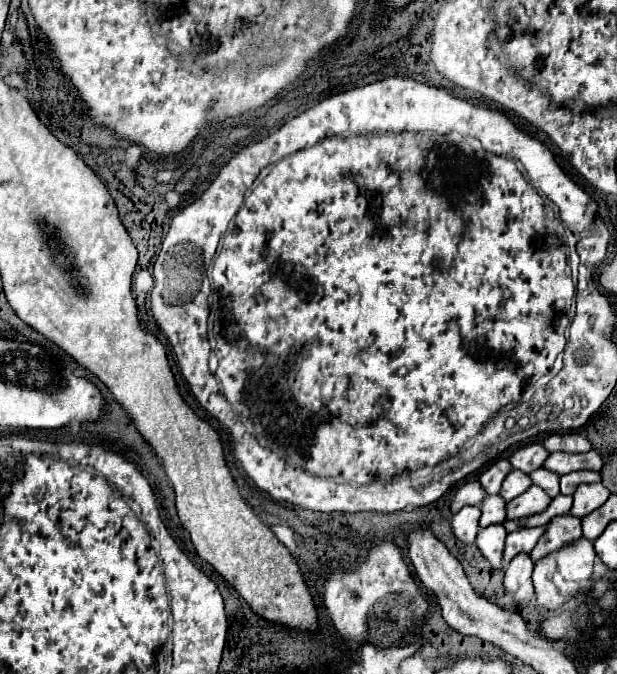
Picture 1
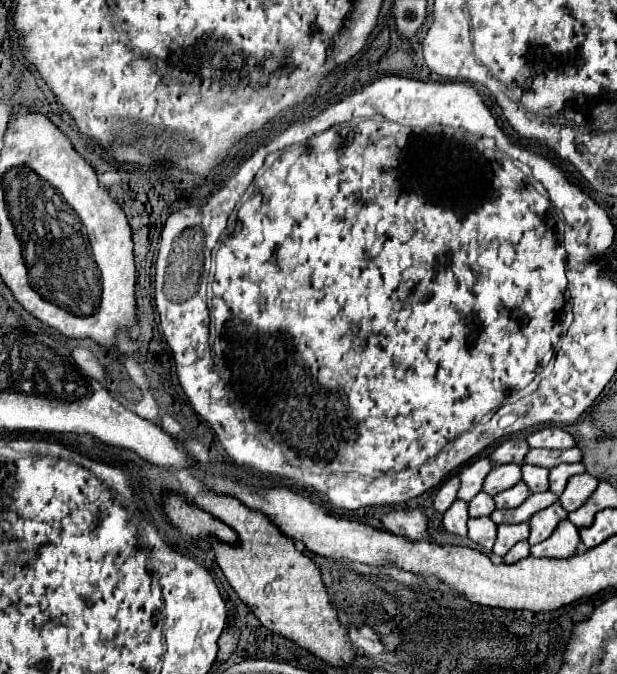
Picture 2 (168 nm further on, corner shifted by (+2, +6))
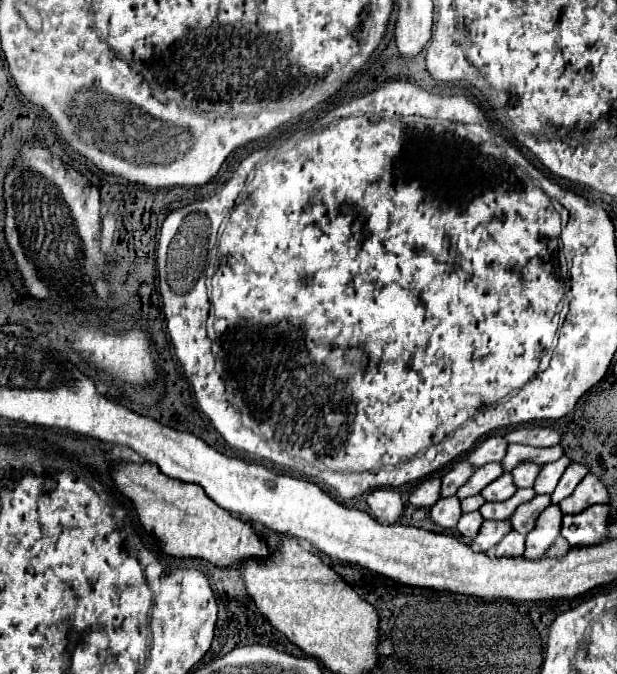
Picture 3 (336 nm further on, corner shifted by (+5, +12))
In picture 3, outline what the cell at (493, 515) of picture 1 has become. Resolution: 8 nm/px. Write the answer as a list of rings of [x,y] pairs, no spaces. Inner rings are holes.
[[[476,494],[476,496],[468,496],[462,500],[462,512],[472,512],[472,510],[478,510],[486,500],[482,498],[482,494]]]

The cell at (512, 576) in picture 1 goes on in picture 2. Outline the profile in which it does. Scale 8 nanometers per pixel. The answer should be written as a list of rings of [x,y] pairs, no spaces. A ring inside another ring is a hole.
[[[523,540],[523,542],[517,542],[517,544],[503,556],[503,562],[515,564],[515,562],[519,562],[521,558],[527,558],[527,556],[529,556],[529,544],[527,544],[527,540]]]

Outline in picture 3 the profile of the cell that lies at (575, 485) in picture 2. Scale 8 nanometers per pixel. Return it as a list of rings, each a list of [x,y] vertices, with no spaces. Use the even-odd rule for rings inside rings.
[[[576,462],[570,464],[566,468],[566,472],[562,474],[562,478],[560,478],[560,482],[558,482],[558,486],[556,486],[554,494],[552,494],[552,504],[560,504],[564,498],[568,498],[586,474],[588,474],[586,466],[576,464]]]

